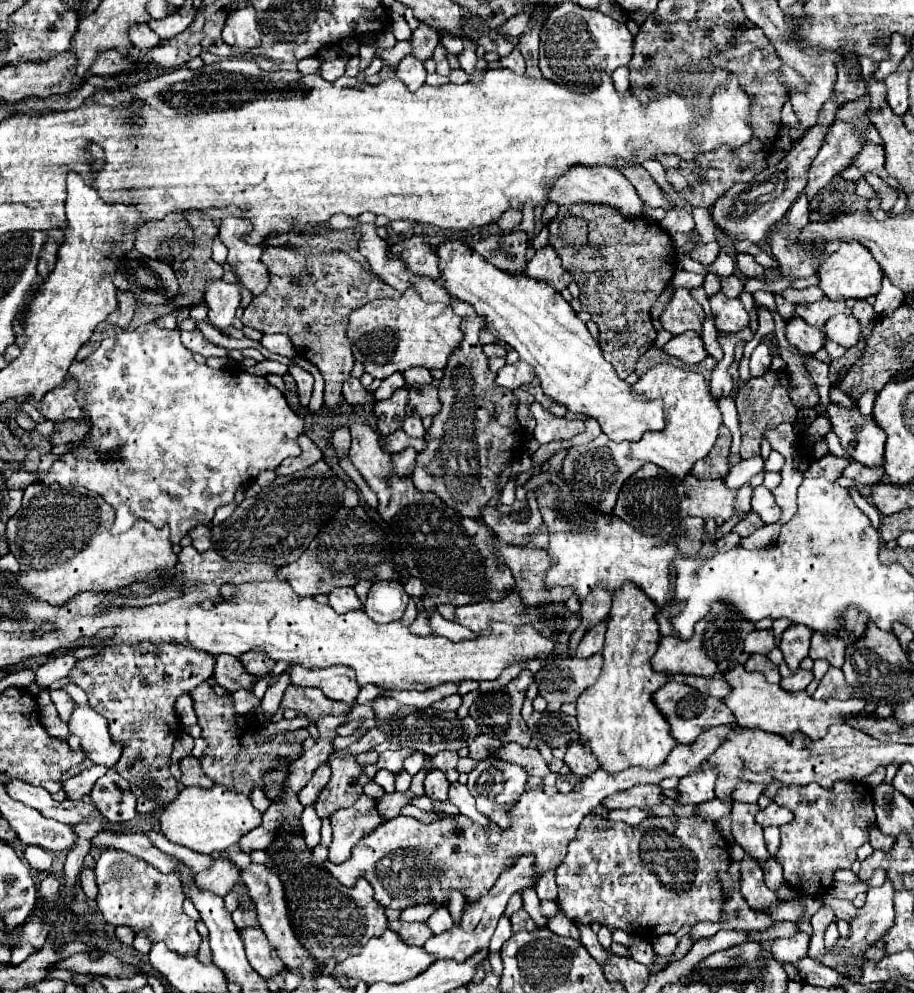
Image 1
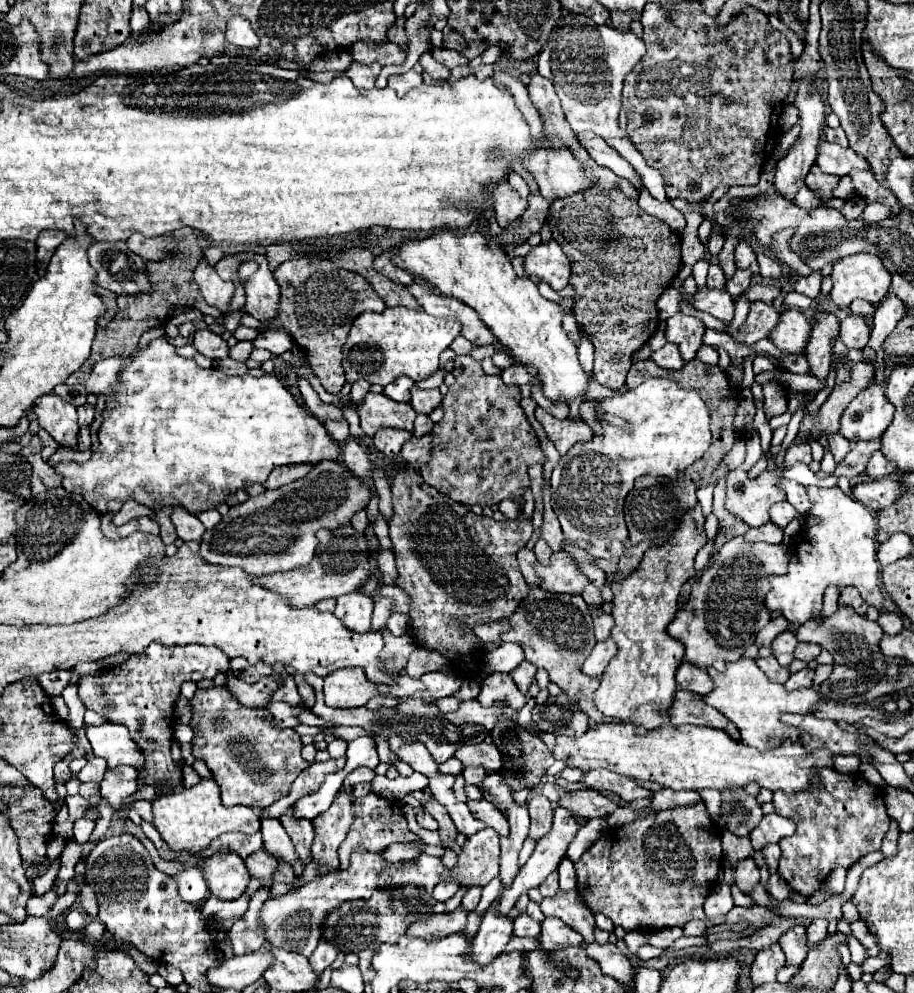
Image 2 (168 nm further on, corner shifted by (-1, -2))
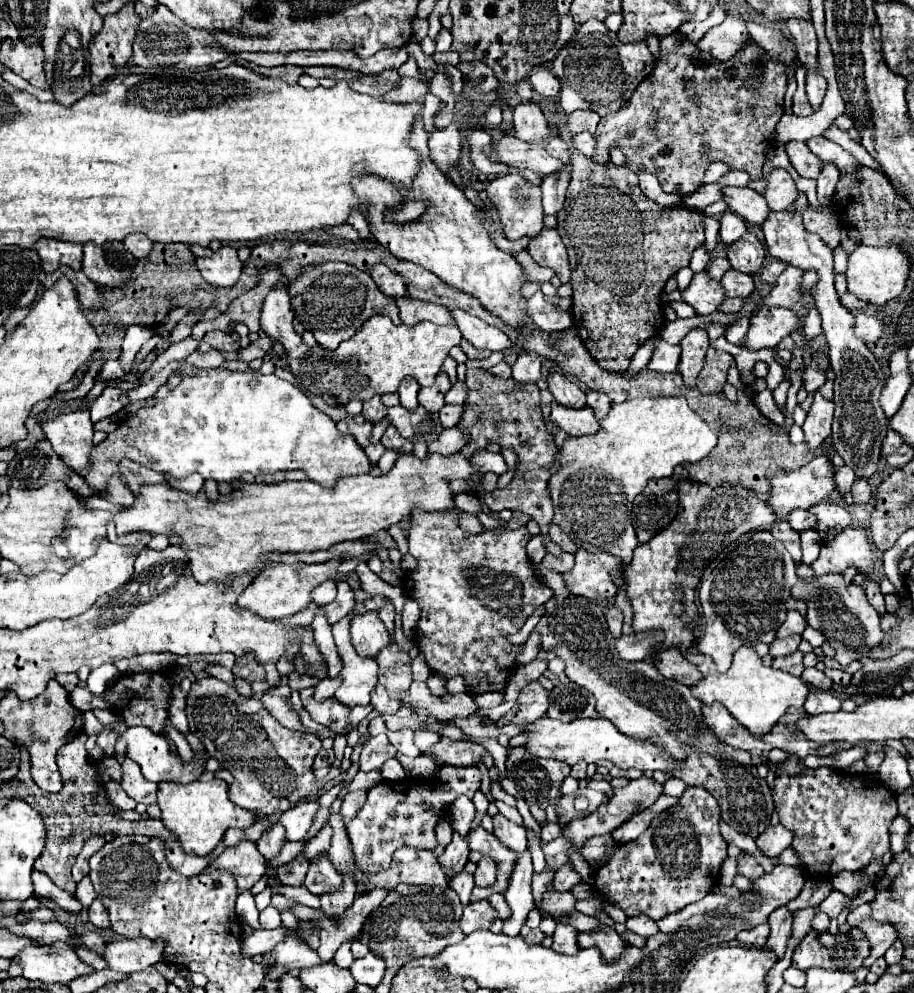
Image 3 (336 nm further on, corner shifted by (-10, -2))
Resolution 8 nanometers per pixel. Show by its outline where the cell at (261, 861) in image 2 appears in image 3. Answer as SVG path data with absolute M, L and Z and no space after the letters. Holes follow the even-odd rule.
M279 823L267 827L261 839L257 841L257 849L265 857L267 863L271 863L281 853L283 845L285 845L285 827Z

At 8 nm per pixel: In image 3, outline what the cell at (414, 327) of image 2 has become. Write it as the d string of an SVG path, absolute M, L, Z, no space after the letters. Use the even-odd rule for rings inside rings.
M277 283L263 303L261 329L271 339L283 343L289 359L289 369L293 375L297 375L305 391L311 391L315 395L329 391L339 399L339 403L347 403L351 399L365 401L373 395L397 391L399 381L409 375L415 377L421 387L431 387L451 347L461 343L461 331L455 325L435 325L429 321L421 321L413 327L407 327L405 323L395 325L387 315L373 315L351 339L343 341L335 351L325 351L319 345L309 349L293 331L291 319L293 309L289 303L287 287ZM325 361L329 363L329 367L325 367ZM333 367L341 371L329 371Z

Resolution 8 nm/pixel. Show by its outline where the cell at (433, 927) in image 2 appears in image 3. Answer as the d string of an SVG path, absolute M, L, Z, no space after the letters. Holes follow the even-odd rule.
M477 901L477 903L469 903L463 909L463 917L459 921L459 927L465 935L479 931L479 929L489 929L491 919L497 917L497 911L487 903L487 901Z

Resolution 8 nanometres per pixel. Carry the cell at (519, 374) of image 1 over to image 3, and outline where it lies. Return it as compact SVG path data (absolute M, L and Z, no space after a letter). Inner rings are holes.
M521 353L513 365L513 379L521 383L541 379L541 359L533 353Z

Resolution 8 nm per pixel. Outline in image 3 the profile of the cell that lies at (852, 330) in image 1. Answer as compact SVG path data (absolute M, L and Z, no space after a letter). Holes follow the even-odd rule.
M859 313L857 315L857 323L855 323L855 335L863 341L863 343L869 343L869 341L877 341L883 333L883 323L873 317L873 315L867 315L867 313Z

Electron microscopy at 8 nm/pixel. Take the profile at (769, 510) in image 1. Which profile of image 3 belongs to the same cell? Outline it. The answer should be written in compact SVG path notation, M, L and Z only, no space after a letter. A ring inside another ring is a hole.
M793 509L789 515L787 515L787 523L795 529L795 531L805 531L805 529L811 529L815 525L815 515L811 515L807 509Z

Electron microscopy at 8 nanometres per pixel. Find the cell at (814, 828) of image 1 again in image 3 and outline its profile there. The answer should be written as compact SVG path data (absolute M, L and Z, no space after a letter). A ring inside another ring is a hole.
M831 767L807 769L807 775L803 775L803 779L775 779L773 801L781 825L795 833L791 847L799 855L803 871L809 879L829 881L841 871L855 873L867 867L873 859L881 859L883 853L889 851L889 825L897 817L895 793L871 775L853 775Z

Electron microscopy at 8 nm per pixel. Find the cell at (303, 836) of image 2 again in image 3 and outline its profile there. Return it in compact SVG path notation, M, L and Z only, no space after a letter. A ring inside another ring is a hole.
M319 853L317 857L311 859L305 887L313 895L321 895L323 891L327 891L327 887L339 887L339 883L341 883L341 875L339 871L335 871L333 863L325 853Z

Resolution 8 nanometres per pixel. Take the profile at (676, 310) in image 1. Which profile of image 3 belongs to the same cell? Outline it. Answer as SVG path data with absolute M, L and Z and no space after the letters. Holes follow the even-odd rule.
M691 329L683 341L681 341L681 361L677 371L683 375L685 383L689 387L695 387L695 379L699 375L699 371L703 369L703 361L705 361L705 353L709 349L709 337L705 329Z

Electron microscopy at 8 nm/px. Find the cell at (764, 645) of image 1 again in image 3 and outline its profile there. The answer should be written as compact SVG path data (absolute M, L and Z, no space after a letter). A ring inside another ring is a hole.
M789 611L789 613L787 613L787 619L785 619L785 623L783 623L783 625L779 627L779 631L777 631L777 639L789 637L789 635L793 635L793 633L801 635L805 627L807 627L807 621L805 621L805 617L803 617L803 615L799 615L797 611Z

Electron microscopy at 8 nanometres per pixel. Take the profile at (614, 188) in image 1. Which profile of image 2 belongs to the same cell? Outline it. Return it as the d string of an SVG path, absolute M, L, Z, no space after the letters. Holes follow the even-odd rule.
M564 147L534 149L522 159L522 167L534 177L542 197L554 201L584 191L596 181L588 179L580 163Z

